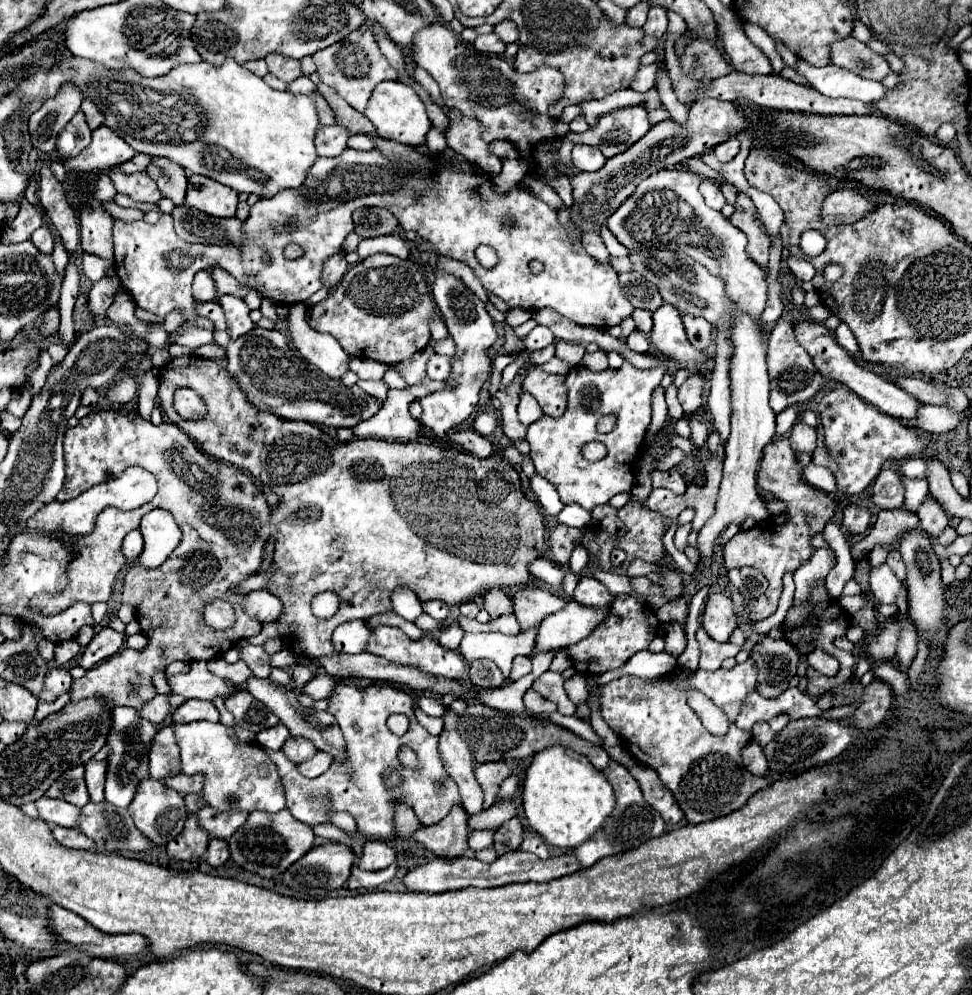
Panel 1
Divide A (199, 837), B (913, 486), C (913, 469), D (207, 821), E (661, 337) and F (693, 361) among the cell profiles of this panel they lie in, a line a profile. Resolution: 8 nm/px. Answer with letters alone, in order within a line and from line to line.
A
B
C
D
E F

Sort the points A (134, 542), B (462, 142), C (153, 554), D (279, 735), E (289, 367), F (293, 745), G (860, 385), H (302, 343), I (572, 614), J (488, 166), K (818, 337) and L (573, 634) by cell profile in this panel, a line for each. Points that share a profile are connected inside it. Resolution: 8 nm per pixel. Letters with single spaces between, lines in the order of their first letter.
A
B J
C
D
E
F
G K
H
I L

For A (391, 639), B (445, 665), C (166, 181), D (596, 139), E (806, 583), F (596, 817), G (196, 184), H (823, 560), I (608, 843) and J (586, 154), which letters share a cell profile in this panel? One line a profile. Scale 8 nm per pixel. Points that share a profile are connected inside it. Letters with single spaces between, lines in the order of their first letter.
A B
C
D
E H
F
G
I
J

